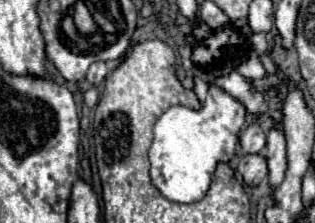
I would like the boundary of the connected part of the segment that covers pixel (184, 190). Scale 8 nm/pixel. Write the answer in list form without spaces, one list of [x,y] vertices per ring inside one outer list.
[[[208,84],[206,100],[198,110],[188,106],[170,106],[154,124],[154,142],[150,146],[152,184],[172,202],[192,204],[204,198],[210,180],[220,162],[230,162],[238,148],[238,134],[246,122],[246,106],[218,88]]]

